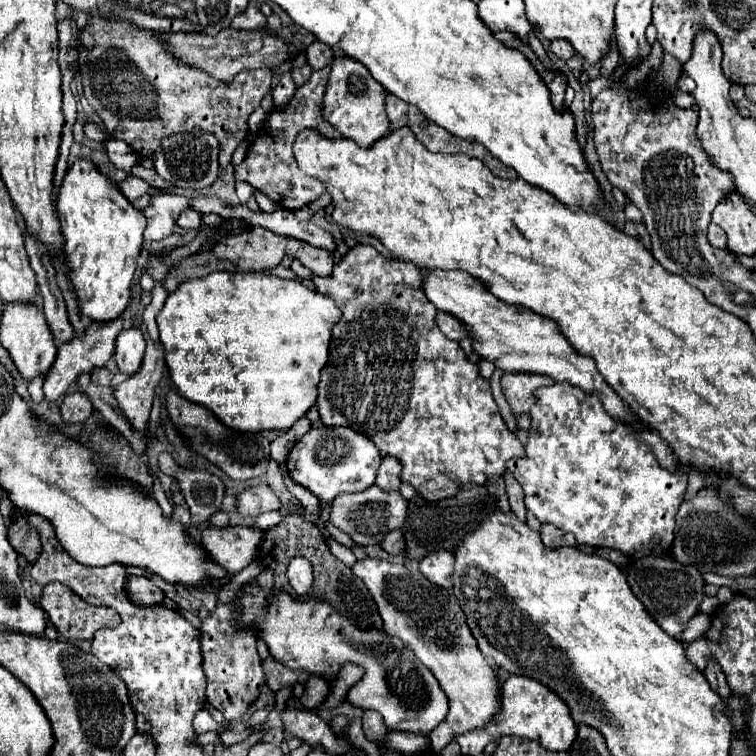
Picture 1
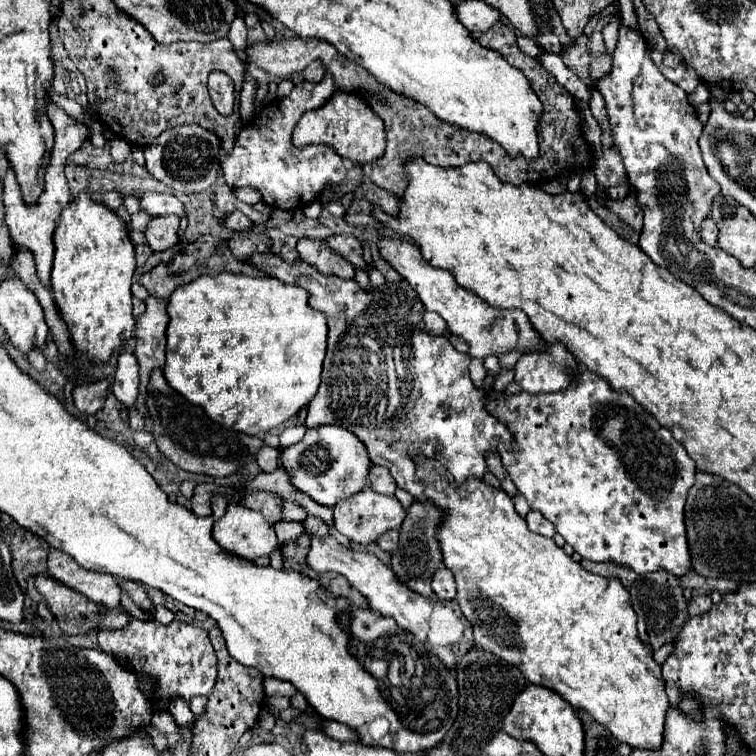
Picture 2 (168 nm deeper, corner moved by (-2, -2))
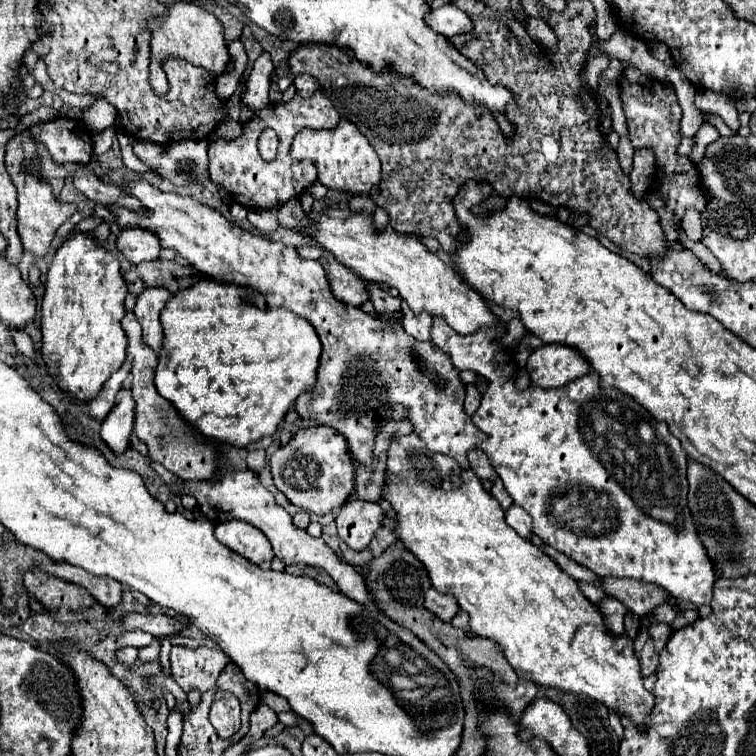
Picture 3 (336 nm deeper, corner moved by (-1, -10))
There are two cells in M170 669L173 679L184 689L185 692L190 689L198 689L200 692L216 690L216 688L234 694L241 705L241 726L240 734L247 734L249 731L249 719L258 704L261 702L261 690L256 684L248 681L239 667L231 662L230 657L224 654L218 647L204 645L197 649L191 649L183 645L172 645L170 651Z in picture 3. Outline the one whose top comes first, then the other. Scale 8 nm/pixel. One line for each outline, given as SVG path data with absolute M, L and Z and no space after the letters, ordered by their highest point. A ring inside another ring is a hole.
M172 645L169 656L171 677L185 692L190 689L198 689L202 693L216 690L218 676L231 662L224 651L212 645L197 649Z
M234 662L228 663L222 670L217 680L217 688L234 694L241 705L241 726L240 734L247 734L249 731L249 719L258 704L261 702L261 690L256 684L248 681L239 667Z

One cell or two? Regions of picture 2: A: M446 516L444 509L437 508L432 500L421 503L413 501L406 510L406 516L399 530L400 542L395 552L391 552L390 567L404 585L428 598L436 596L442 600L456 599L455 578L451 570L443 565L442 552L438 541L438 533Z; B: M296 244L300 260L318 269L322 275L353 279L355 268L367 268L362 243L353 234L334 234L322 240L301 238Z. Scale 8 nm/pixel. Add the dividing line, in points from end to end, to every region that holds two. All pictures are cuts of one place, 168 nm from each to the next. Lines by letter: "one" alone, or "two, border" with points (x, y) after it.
A: two, border (442, 564), (430, 580), (431, 590), (434, 595)
B: two, border (323, 240), (326, 245), (338, 252), (354, 268)

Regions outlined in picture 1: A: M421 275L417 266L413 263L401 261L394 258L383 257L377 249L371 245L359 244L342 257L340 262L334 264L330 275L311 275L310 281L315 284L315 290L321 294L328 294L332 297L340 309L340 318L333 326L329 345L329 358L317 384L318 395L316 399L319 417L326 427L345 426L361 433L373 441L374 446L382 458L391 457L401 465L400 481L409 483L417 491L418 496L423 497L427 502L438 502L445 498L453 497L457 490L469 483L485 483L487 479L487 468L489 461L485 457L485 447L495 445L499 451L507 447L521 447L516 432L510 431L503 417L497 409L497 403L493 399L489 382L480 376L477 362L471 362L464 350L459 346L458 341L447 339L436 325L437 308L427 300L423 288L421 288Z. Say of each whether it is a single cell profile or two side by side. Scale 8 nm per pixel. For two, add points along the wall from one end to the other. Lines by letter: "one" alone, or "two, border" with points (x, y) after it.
A: one

